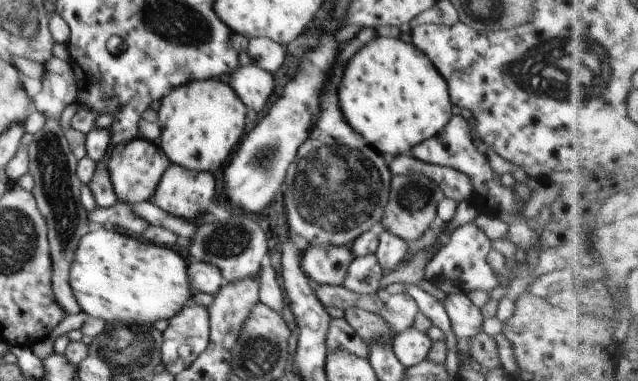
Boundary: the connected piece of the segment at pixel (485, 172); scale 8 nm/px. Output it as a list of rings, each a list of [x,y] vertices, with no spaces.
[[[452,114],[449,123],[437,135],[416,145],[411,154],[418,160],[428,164],[453,168],[462,174],[467,174],[473,184],[473,193],[477,193],[477,195],[481,195],[485,199],[483,203],[485,203],[487,211],[492,212],[494,216],[503,213],[503,211],[521,215],[520,211],[524,203],[519,198],[516,198],[516,193],[513,192],[512,187],[501,185],[499,182],[500,176],[495,173],[491,164],[489,164],[490,160],[487,155],[481,153],[473,144],[471,128],[469,120],[465,117]]]

